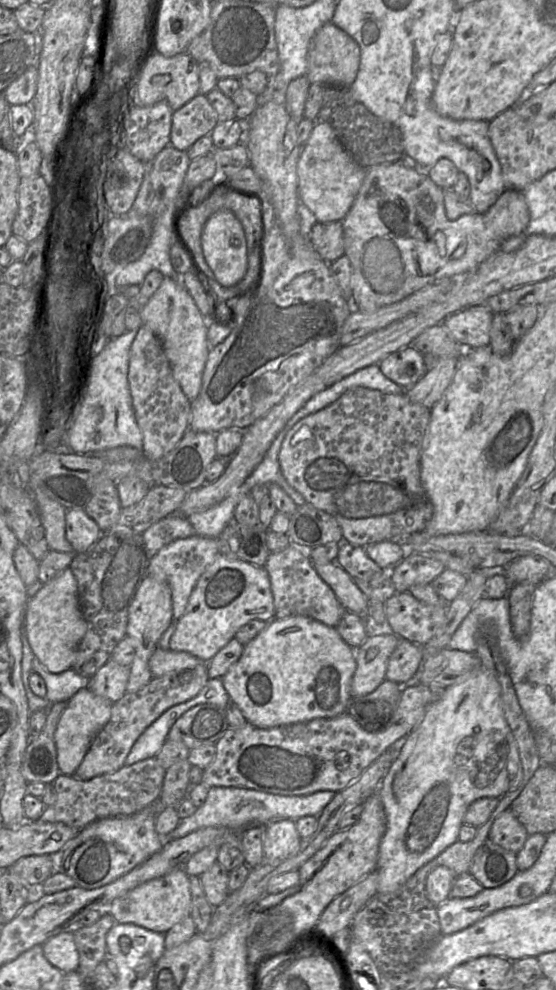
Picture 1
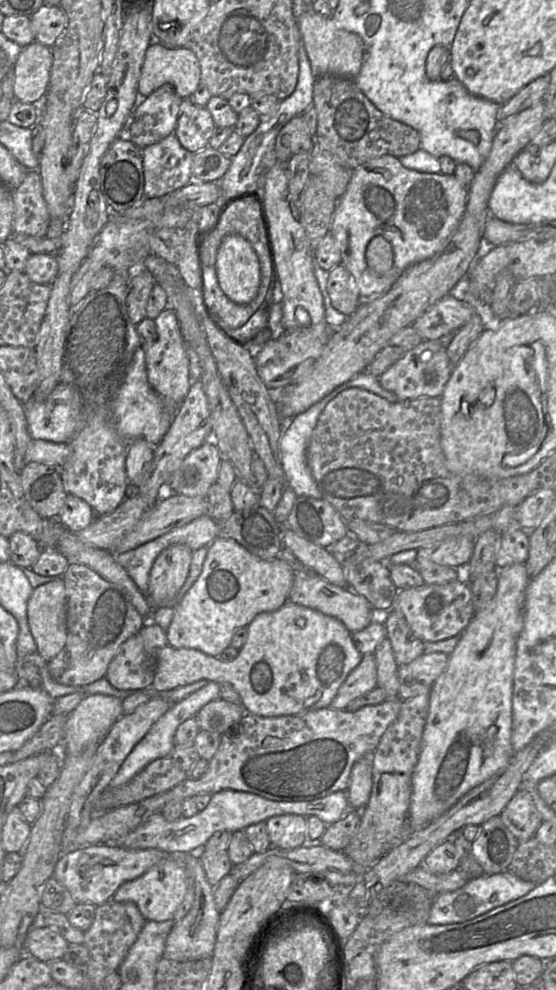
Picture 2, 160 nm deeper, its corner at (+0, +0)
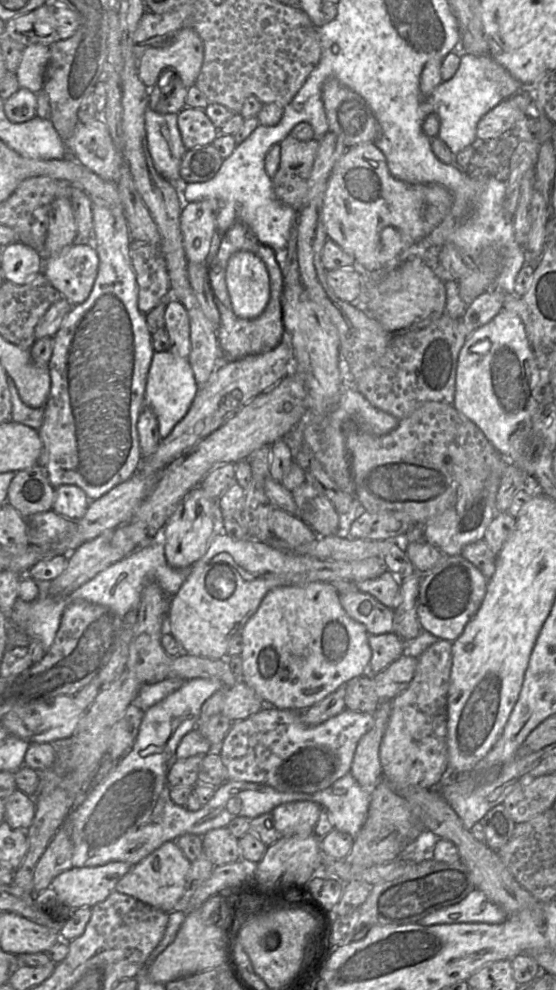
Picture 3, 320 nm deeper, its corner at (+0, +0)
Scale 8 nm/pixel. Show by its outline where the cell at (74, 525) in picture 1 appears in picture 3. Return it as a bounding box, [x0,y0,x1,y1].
[53,484,90,521]

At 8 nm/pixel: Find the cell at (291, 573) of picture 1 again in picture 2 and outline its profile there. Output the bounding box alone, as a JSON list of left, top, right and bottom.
[288,570,374,633]

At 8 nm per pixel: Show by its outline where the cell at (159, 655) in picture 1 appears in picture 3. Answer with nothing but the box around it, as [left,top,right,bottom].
[241,581,372,711]

